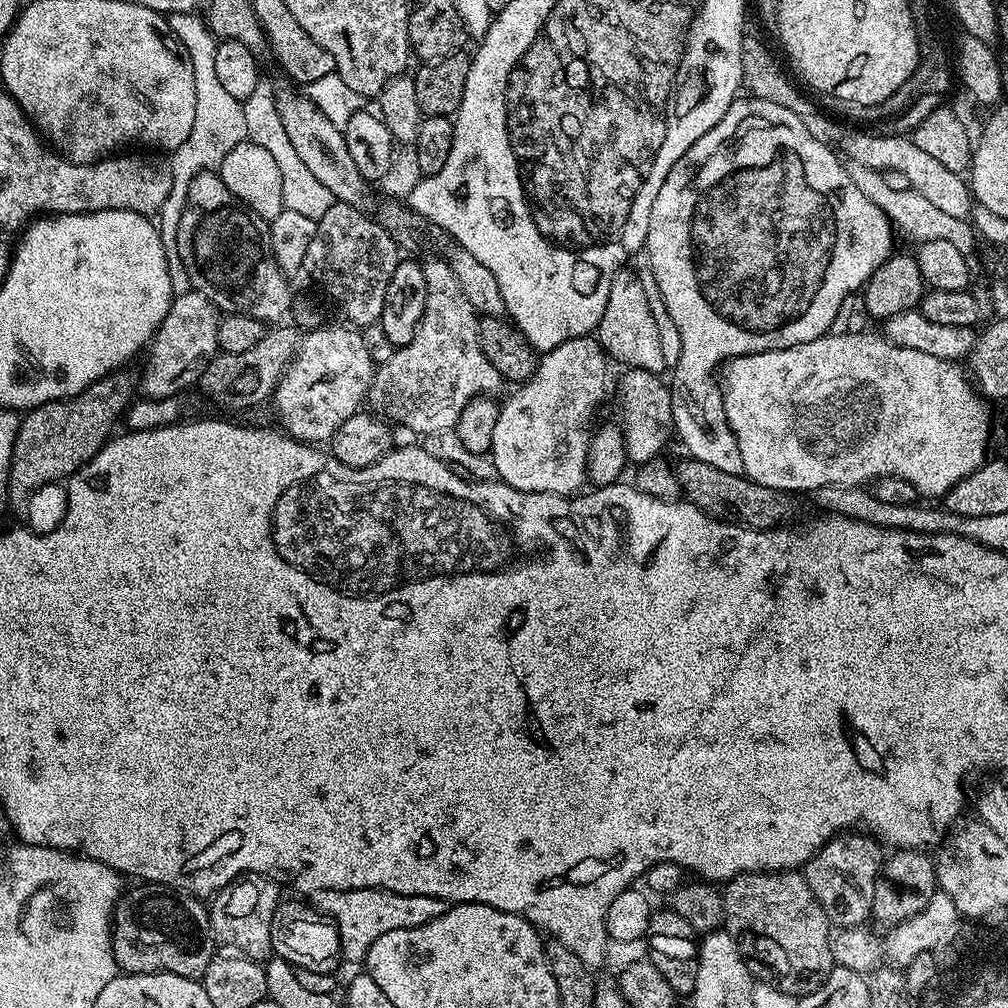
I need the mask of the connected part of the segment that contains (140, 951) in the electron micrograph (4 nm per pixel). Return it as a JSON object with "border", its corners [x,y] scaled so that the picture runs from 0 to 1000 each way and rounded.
{"border":[[[135,879],[122,886],[111,906],[111,949],[123,966],[168,964],[189,972],[201,969],[216,940],[201,892],[162,879]]]}

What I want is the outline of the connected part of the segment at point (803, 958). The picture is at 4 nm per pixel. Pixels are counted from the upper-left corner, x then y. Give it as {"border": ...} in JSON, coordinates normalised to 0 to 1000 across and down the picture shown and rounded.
{"border":[[[797,864],[737,865],[721,874],[716,885],[718,891],[717,920],[734,939],[747,969],[755,976],[767,976],[778,984],[789,985],[801,972],[813,973],[827,959],[825,951],[826,930],[821,929],[823,914],[815,903],[812,891],[804,883]]]}

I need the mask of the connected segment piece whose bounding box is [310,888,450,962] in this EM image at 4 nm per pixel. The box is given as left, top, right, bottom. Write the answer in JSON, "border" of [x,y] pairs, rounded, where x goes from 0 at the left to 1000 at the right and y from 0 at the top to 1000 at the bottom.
{"border":[[[356,881],[346,885],[315,883],[309,886],[308,896],[333,918],[337,928],[337,943],[340,951],[353,952],[353,954],[360,953],[367,938],[375,935],[379,927],[387,927],[387,923],[419,919],[442,907],[442,903],[446,900],[444,894],[436,893],[430,889],[416,889],[415,887],[400,889],[394,885],[385,885],[381,881]]]}

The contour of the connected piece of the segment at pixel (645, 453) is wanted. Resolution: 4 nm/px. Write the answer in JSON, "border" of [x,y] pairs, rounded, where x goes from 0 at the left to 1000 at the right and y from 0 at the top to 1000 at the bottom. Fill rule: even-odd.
{"border":[[[623,365],[620,370],[611,385],[611,401],[615,404],[613,420],[619,429],[623,455],[634,462],[652,455],[663,436],[668,436],[667,387],[660,378],[659,381],[655,378],[656,374],[650,369]]]}

